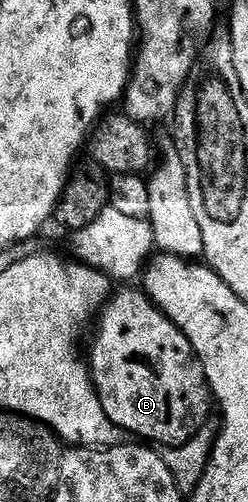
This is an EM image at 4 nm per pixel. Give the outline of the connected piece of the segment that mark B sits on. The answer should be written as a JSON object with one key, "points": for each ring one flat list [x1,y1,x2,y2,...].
{"points":[[114,290,109,298,105,300,99,312,99,318,95,323,96,327,97,336,93,339,93,348,90,349,89,355,87,354,87,366,89,368,89,376,93,378,93,387,97,390,97,396,103,405,103,413,107,413,107,417,111,417,111,421,115,426,120,427,122,431,128,433,130,436,136,437,138,440,148,441,150,444,160,445,161,447,180,447,182,443,199,434,202,428,204,428,201,426,204,425,205,418,209,415,209,407,211,411,211,392,209,382,205,376,205,370,199,361,199,357,195,353,195,349,191,345,191,341,187,341,184,333,153,304,152,299,145,294,144,290]]}

